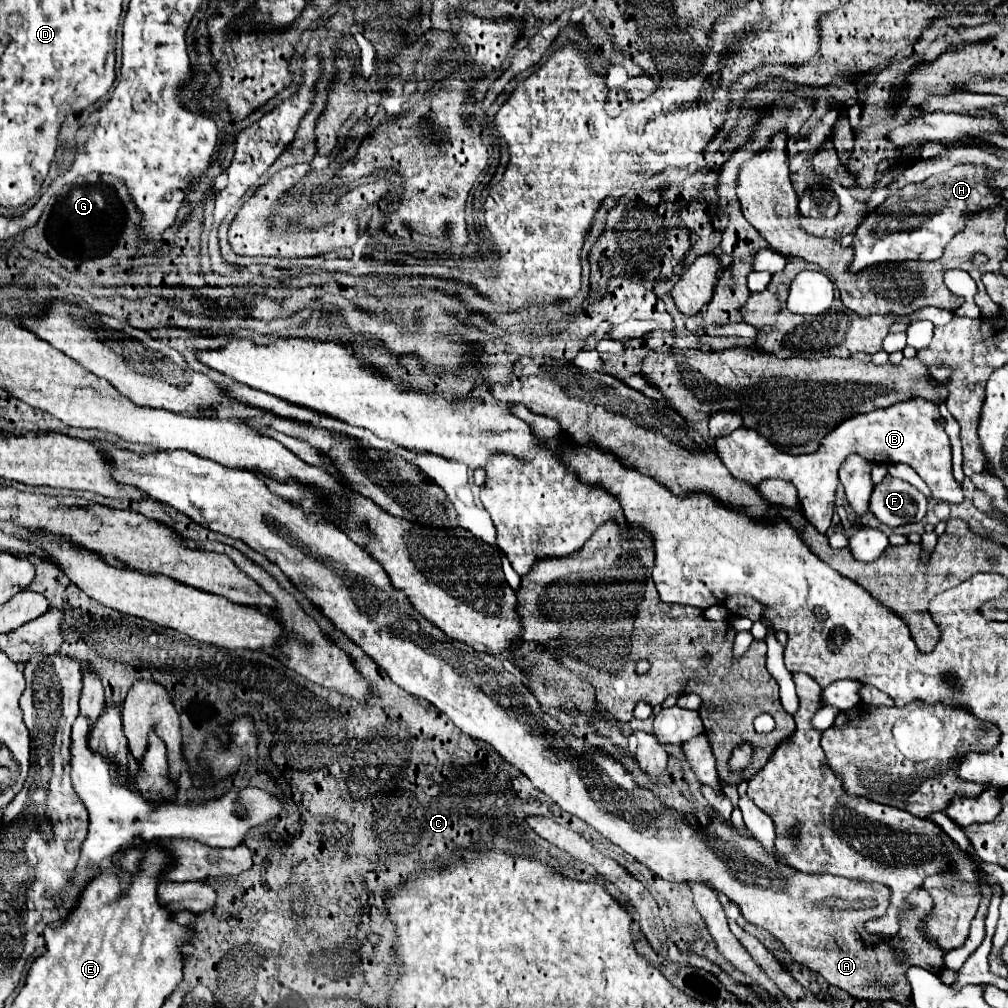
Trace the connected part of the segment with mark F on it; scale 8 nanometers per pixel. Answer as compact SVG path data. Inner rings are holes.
M888 475L874 487L870 509L882 523L898 527L922 521L928 511L928 499L914 485Z

